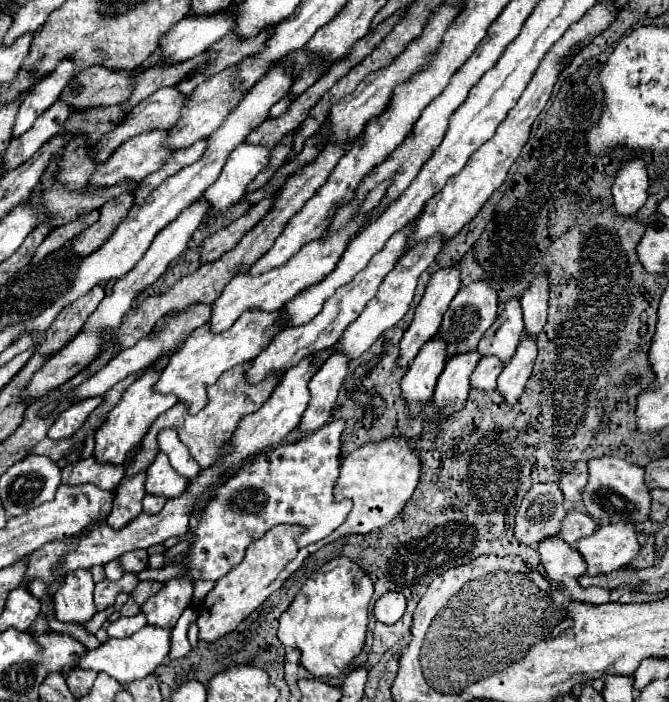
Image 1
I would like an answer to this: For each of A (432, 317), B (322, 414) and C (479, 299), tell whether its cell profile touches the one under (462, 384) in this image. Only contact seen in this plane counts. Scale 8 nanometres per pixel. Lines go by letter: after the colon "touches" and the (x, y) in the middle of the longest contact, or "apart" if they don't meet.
A: apart
B: apart
C: touches (462, 352)

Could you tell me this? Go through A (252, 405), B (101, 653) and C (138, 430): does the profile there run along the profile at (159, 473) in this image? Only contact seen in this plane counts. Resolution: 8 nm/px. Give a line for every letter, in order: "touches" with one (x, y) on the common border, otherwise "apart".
A: touches (152, 461)
B: apart
C: apart

